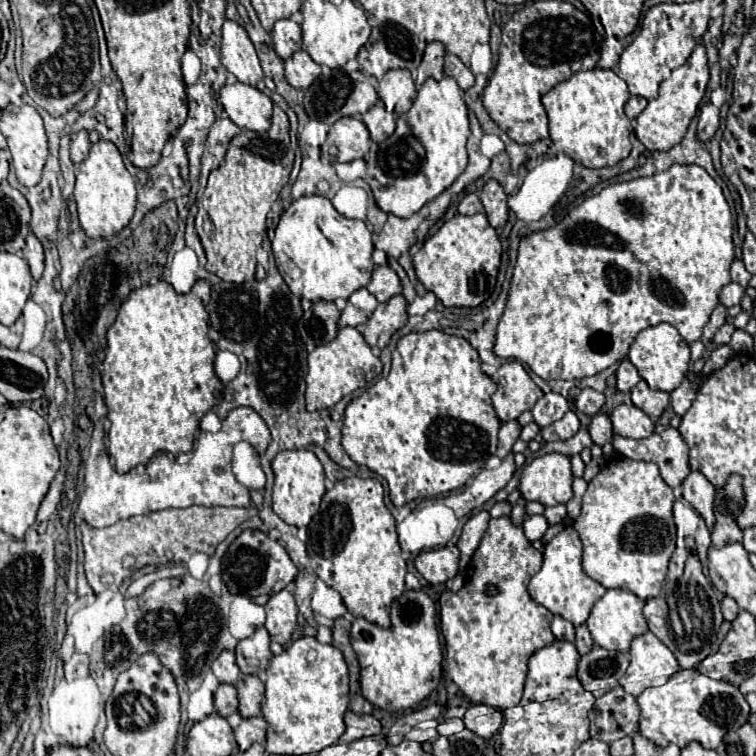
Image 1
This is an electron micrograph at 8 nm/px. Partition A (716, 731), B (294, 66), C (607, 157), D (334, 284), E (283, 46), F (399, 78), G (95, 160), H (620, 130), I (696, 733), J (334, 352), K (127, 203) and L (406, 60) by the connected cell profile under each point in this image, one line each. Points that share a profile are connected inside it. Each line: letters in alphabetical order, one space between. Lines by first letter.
A I
B
C H
D
E
F
G K
J
L

